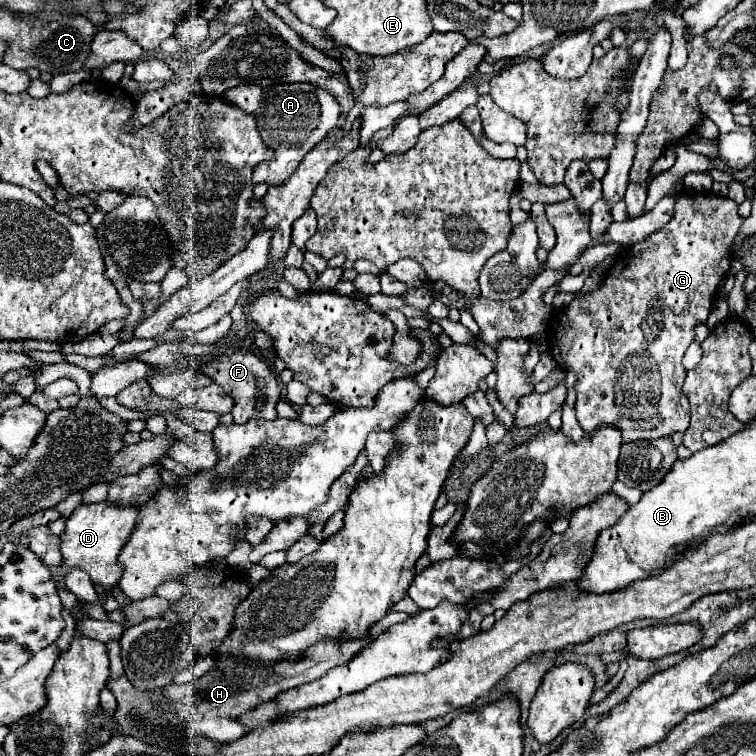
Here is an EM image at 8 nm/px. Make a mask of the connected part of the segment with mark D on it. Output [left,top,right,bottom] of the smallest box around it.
[59,503,137,589]

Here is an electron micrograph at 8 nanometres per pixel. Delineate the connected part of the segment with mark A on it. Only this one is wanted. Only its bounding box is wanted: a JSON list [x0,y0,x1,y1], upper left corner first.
[223,83,341,187]

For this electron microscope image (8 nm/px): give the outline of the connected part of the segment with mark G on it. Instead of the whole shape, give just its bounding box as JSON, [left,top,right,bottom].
[549,191,743,443]

